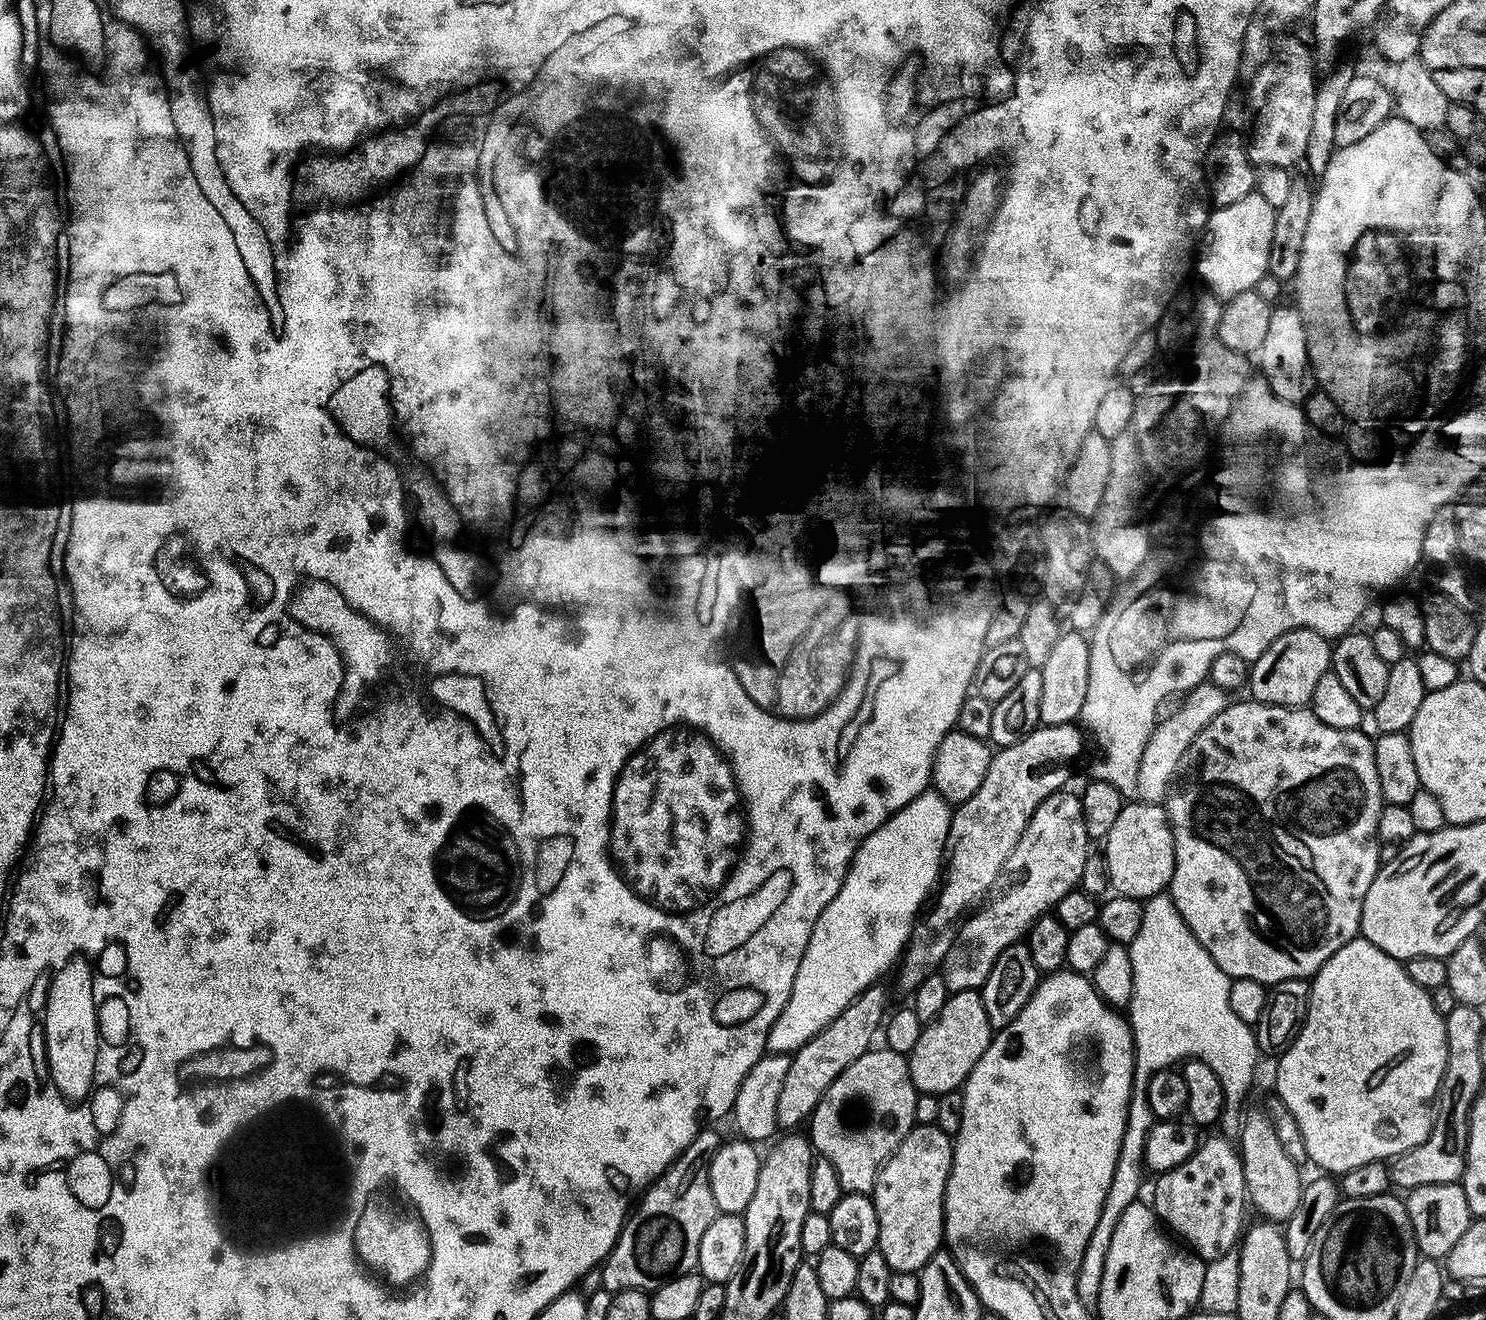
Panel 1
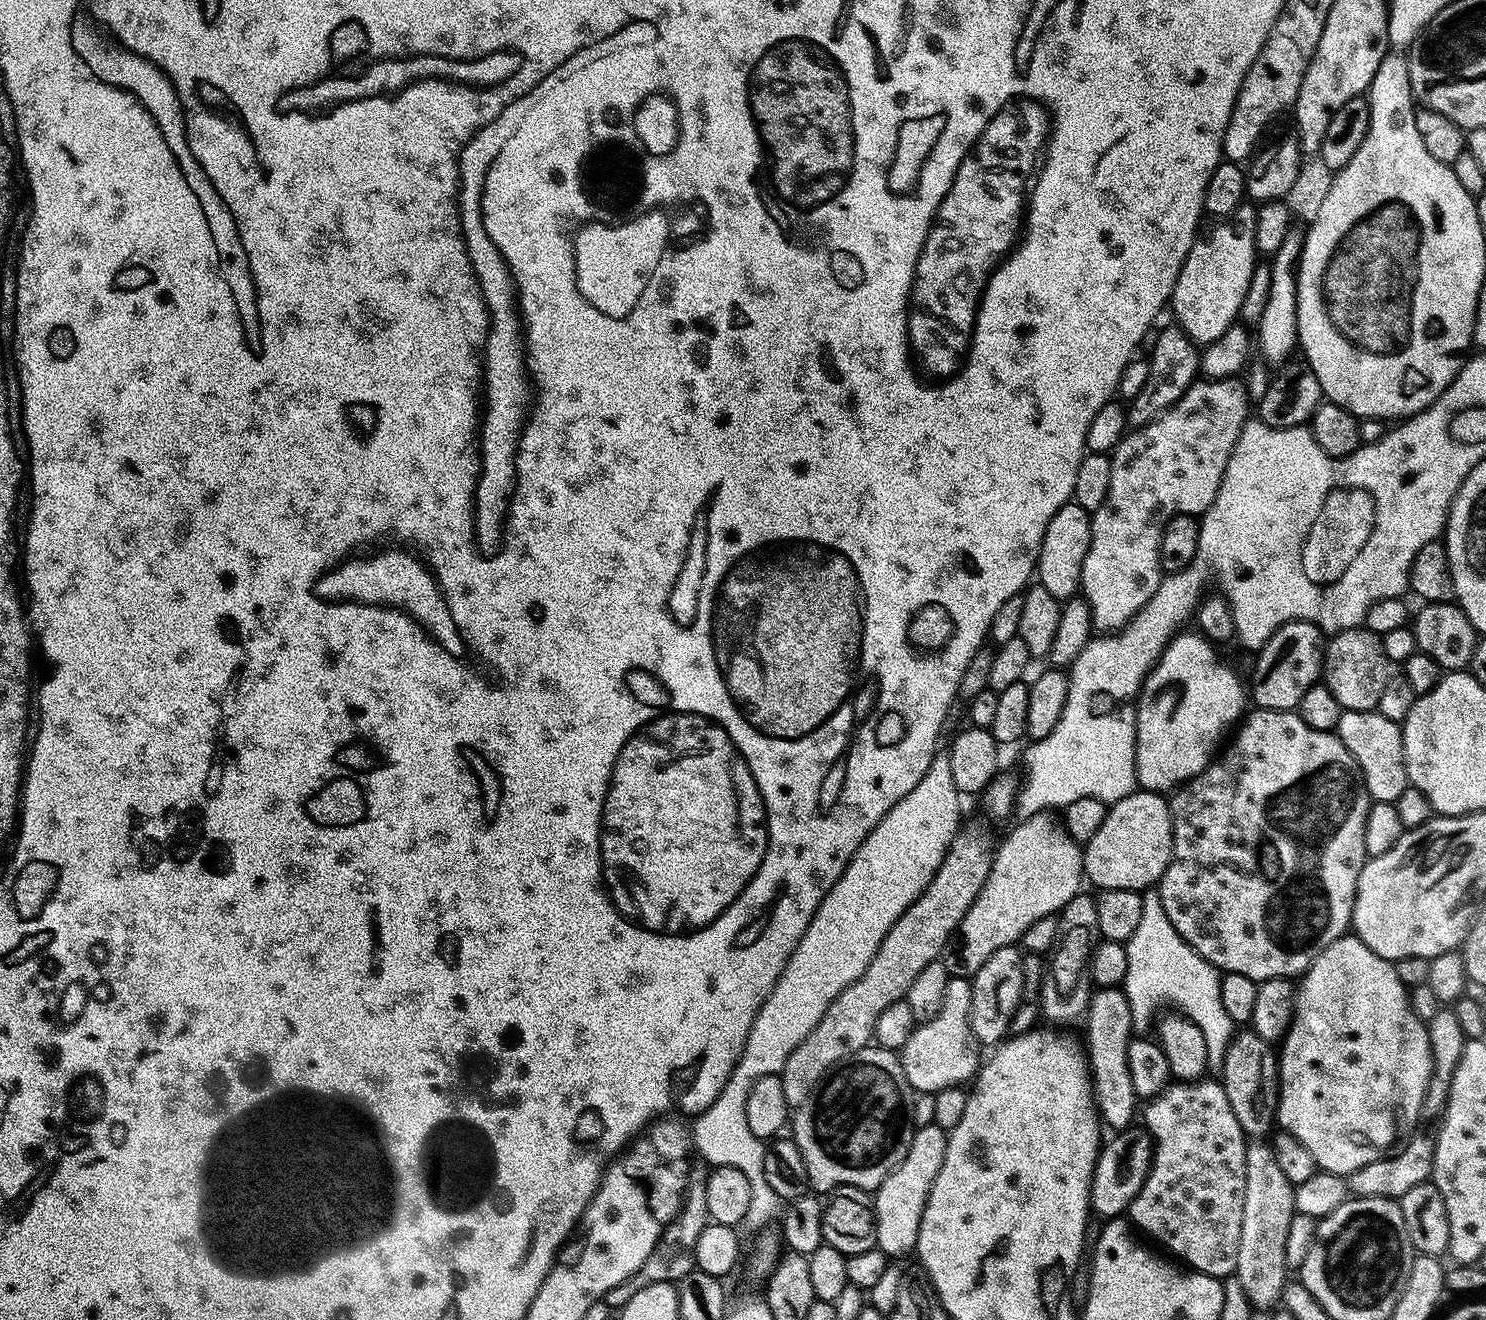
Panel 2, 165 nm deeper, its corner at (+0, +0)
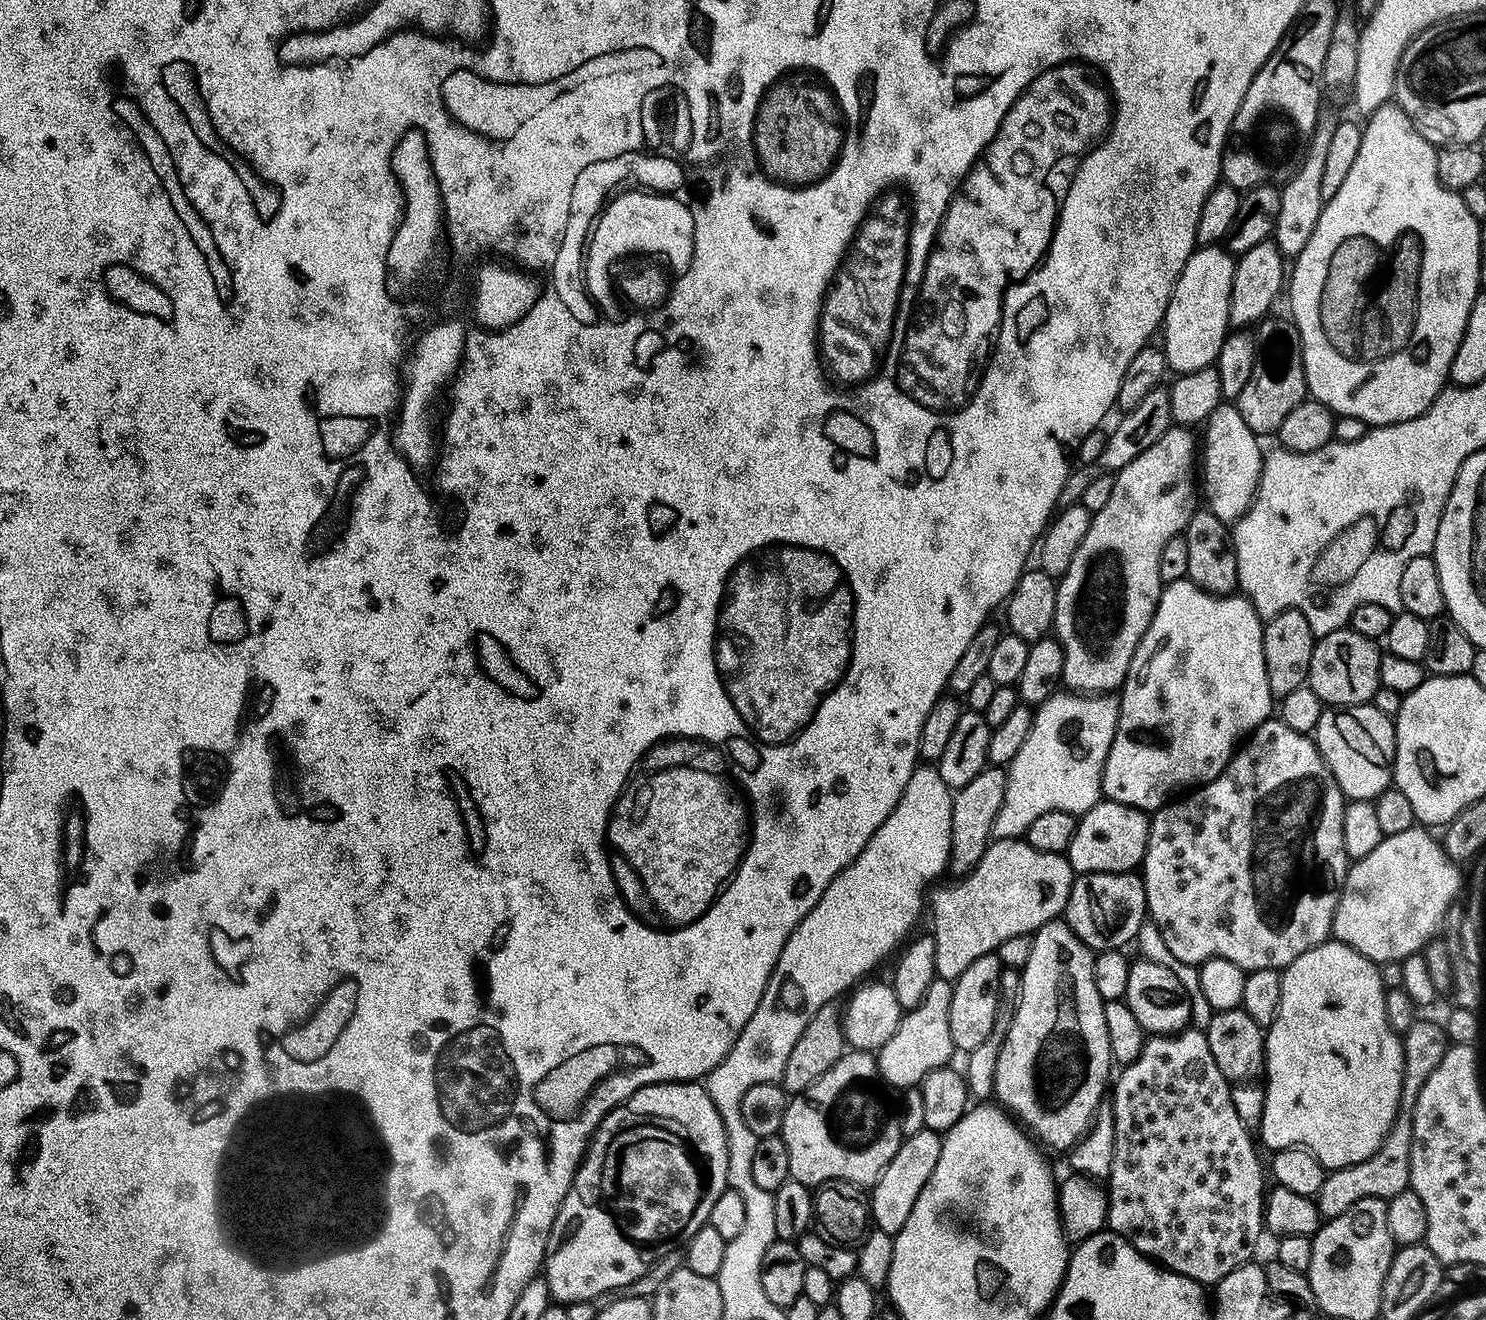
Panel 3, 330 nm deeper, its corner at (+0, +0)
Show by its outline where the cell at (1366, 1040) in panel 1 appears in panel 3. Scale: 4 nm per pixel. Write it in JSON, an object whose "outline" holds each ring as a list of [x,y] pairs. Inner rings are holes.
{"outline":[[[1335,938],[1306,950],[1283,969],[1278,1014],[1264,1038],[1268,1084],[1258,1127],[1261,1145],[1264,1143],[1268,1150],[1307,1148],[1325,1170],[1366,1162],[1383,1146],[1400,1110],[1404,1077],[1404,1045],[1388,1021],[1384,996],[1379,967]]]}

